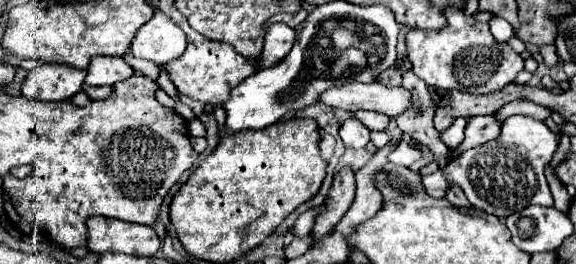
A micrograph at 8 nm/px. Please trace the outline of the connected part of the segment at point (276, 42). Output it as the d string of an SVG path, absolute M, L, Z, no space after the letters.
M283 23L271 25L265 33L265 45L261 51L261 59L257 65L259 69L265 69L267 65L275 65L275 61L283 61L283 57L287 57L287 53L291 51L291 45L295 43L295 29Z

